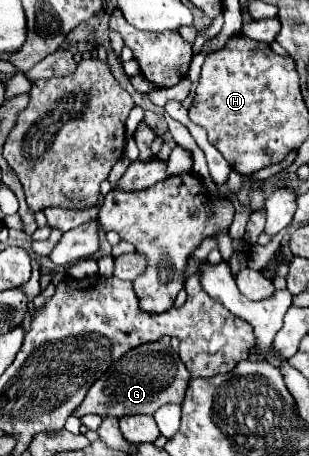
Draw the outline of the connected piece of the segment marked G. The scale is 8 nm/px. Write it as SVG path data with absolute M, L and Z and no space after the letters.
M160 341L138 345L130 349L118 363L114 363L94 385L88 389L84 401L74 411L74 417L84 417L88 413L106 417L124 415L154 415L166 403L182 403L184 391L188 387L190 373L186 371L180 355Z

